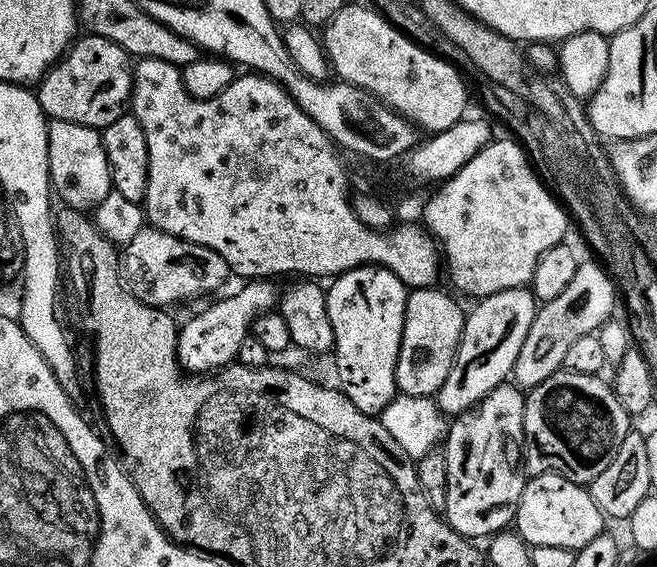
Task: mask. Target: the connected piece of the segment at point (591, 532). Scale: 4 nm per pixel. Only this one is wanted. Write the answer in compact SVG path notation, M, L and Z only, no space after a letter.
M542 472L533 475L525 483L516 507L514 528L520 533L524 543L532 548L562 546L578 550L588 542L594 542L594 538L605 531L604 523L606 517L585 485L575 484L557 472Z

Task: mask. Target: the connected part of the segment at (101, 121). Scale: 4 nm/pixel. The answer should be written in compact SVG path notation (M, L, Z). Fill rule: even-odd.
M82 36L49 68L44 79L39 81L35 94L45 116L52 120L65 120L103 130L110 126L110 122L125 115L129 107L134 64L126 49L105 36Z

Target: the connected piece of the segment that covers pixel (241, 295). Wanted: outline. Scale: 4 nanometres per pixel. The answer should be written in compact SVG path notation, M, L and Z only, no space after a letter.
M252 278L245 288L237 290L233 296L224 296L213 302L209 308L201 310L197 316L179 325L176 356L178 364L188 374L208 374L221 366L230 365L239 357L240 347L244 340L249 339L248 327L259 312L264 312L273 304L278 296L275 283L264 278Z

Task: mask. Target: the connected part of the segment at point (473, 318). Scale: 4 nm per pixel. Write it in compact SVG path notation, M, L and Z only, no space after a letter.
M527 285L496 291L492 295L481 297L475 304L477 305L465 315L456 358L446 382L436 395L438 407L446 416L457 416L468 408L475 407L497 386L509 379L538 307L535 292Z

